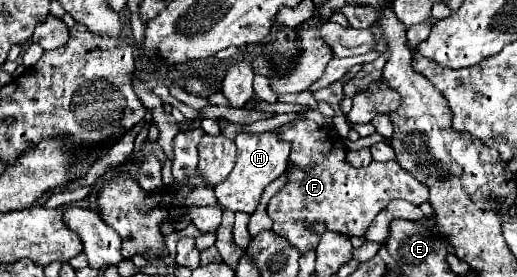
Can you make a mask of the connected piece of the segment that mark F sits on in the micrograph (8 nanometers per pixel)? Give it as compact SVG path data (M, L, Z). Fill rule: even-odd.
M301 119L275 129L281 141L291 143L287 185L279 189L267 203L267 213L273 219L273 231L285 237L299 255L317 249L321 235L311 227L323 223L329 231L347 237L365 235L371 221L395 199L405 199L413 205L423 205L429 201L429 191L413 175L399 167L397 161L377 163L369 167L355 169L345 161L347 149L345 141L337 135L333 127L317 125L315 121ZM329 147L337 147L329 151Z

